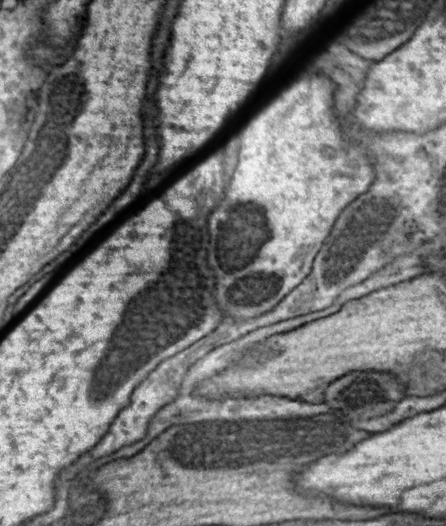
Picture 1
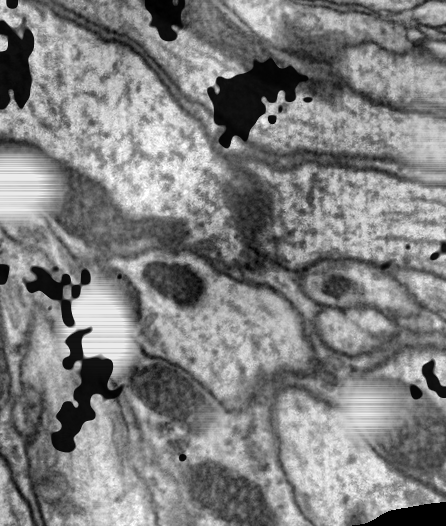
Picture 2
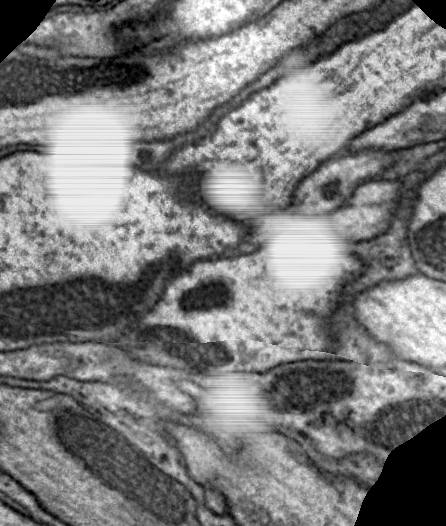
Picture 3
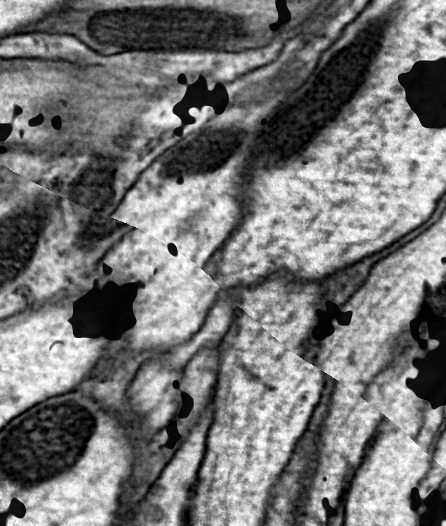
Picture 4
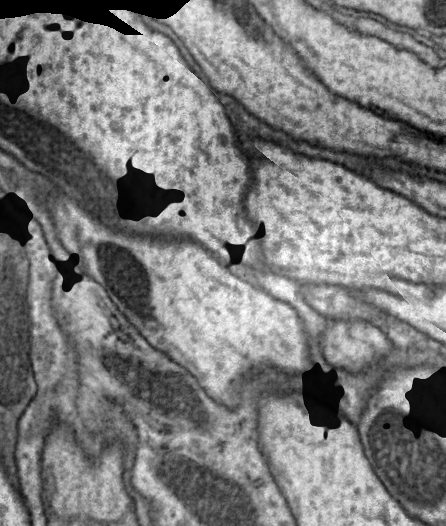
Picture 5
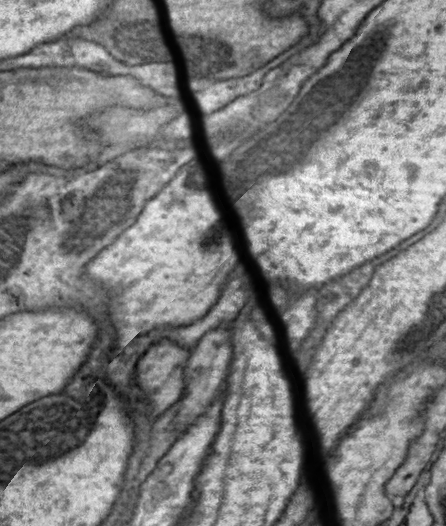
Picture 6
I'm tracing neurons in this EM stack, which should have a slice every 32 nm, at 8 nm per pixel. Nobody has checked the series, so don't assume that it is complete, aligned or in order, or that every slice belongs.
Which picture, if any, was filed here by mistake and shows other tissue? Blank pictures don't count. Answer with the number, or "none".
none

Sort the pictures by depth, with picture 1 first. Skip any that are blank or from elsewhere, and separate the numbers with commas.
1, 2, 3, 6, 4, 5

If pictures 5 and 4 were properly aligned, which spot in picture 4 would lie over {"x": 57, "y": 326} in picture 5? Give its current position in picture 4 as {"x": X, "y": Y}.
{"x": 164, "y": 78}

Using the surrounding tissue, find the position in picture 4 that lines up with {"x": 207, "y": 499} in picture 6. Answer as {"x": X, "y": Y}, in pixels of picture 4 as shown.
{"x": 194, "y": 524}

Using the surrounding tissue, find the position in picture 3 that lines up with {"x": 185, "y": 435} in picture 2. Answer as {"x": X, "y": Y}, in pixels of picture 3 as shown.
{"x": 347, "y": 407}

